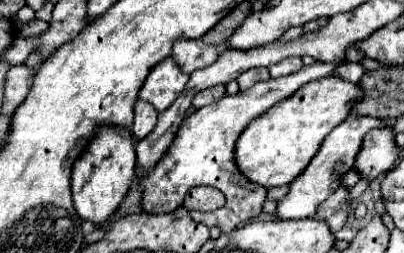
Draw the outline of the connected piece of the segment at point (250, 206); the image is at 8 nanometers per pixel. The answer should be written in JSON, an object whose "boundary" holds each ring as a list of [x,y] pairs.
{"boundary":[[[314,63],[310,67],[302,67],[298,73],[292,73],[288,77],[260,81],[260,83],[256,83],[256,87],[238,91],[236,95],[226,95],[224,99],[210,103],[206,107],[200,107],[192,115],[188,115],[182,121],[182,125],[178,127],[174,141],[170,143],[170,147],[162,155],[162,159],[144,177],[140,177],[142,213],[170,213],[174,209],[180,209],[186,193],[192,187],[210,185],[224,193],[226,205],[212,213],[190,211],[190,217],[194,221],[204,223],[206,227],[218,227],[222,233],[230,233],[232,229],[240,227],[242,223],[258,217],[262,213],[262,203],[266,201],[266,189],[256,183],[250,183],[248,179],[244,179],[240,175],[240,171],[236,171],[236,163],[234,163],[236,139],[240,137],[240,133],[252,119],[260,117],[274,103],[296,93],[302,85],[306,85],[314,79],[332,75],[334,67],[336,67],[334,63]]]}

